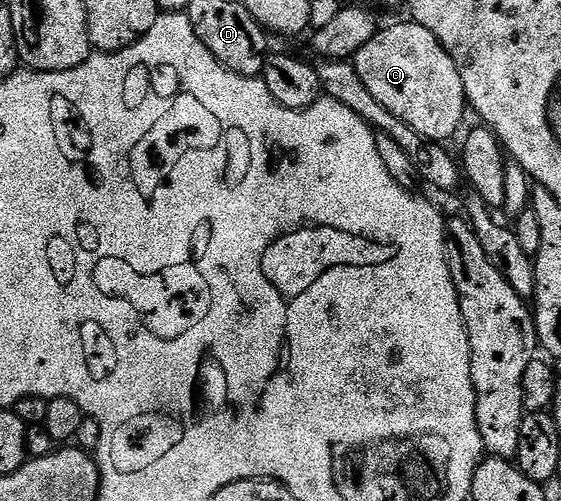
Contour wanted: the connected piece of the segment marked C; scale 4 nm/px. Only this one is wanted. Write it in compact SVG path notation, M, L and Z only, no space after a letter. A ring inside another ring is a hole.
M405 19L402 25L382 28L367 47L357 52L355 64L359 79L367 83L367 91L371 91L391 115L419 131L419 135L438 143L449 143L457 132L462 132L461 124L467 114L463 79L451 55L447 55L439 39L435 39L427 27Z

